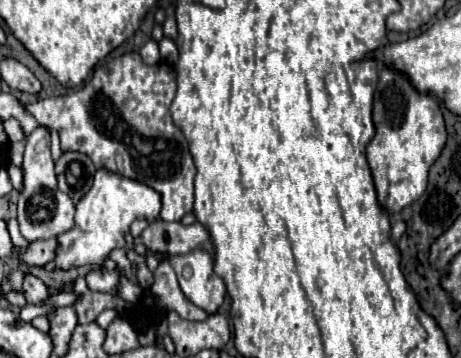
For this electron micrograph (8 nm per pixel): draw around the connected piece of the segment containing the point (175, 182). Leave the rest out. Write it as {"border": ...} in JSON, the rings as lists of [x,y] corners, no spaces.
{"border":[[[130,52],[100,66],[94,72],[92,80],[86,82],[76,92],[64,98],[38,100],[24,108],[28,114],[36,118],[38,126],[58,132],[62,152],[82,152],[96,164],[96,168],[106,168],[108,172],[136,180],[160,192],[160,198],[162,198],[160,218],[166,222],[178,222],[184,214],[192,212],[196,166],[184,134],[174,126],[170,118],[168,108],[174,94],[176,94],[176,72],[172,66],[164,62],[160,62],[158,66],[148,66],[140,58],[140,54]]]}

